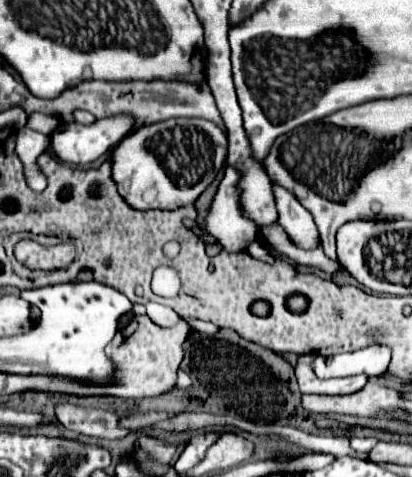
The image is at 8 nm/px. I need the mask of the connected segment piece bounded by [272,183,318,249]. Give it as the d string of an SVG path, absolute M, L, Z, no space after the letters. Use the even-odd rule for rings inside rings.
M272 183L272 193L276 199L276 209L278 209L278 221L284 227L284 231L290 235L290 239L304 249L312 249L318 245L318 231L314 225L312 215L308 209L296 201L296 197L286 191L282 185Z

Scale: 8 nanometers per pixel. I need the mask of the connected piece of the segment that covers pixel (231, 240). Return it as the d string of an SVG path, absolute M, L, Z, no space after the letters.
M226 167L224 179L220 181L218 193L204 225L204 229L214 235L218 243L228 251L242 251L258 237L256 223L248 215L244 215L242 209L240 177L242 175L236 167Z

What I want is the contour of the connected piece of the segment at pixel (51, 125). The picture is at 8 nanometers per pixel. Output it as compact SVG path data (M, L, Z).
M42 113L31 114L26 123L26 127L41 132L45 135L51 135L58 125L59 120L57 117Z

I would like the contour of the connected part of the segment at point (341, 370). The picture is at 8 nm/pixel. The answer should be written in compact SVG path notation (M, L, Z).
M370 345L356 353L340 353L332 357L316 355L310 363L312 371L320 379L350 377L350 375L382 375L390 363L390 351L386 345Z

